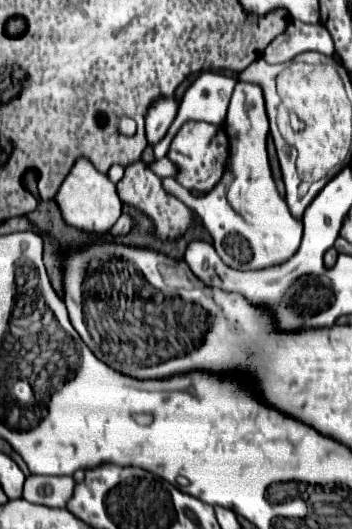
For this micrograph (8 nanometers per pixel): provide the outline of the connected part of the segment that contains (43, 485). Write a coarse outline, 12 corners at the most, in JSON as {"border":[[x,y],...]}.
{"border":[[28,477],[22,497],[64,507],[72,477]]}

